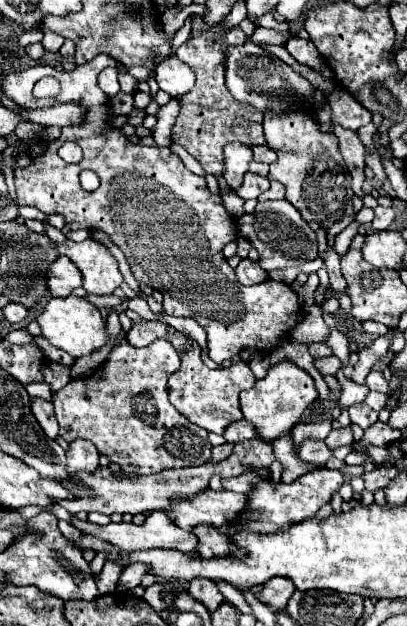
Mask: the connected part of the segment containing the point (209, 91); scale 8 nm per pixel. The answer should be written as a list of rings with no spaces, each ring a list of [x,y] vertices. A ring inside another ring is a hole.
[[[193,17],[193,39],[183,43],[179,47],[179,53],[187,53],[187,65],[195,71],[197,75],[197,81],[195,81],[195,87],[181,97],[181,113],[173,125],[173,143],[179,143],[181,147],[185,147],[199,163],[201,167],[205,169],[205,173],[211,173],[215,177],[223,175],[223,147],[229,143],[229,141],[261,141],[265,143],[265,135],[263,135],[263,113],[261,111],[255,111],[255,107],[247,107],[247,103],[239,103],[225,87],[225,59],[223,59],[223,51],[229,47],[229,45],[237,45],[237,43],[245,43],[247,37],[245,33],[235,27],[227,33],[221,33],[221,27],[211,27],[209,31],[203,29],[203,21],[199,17]]]

